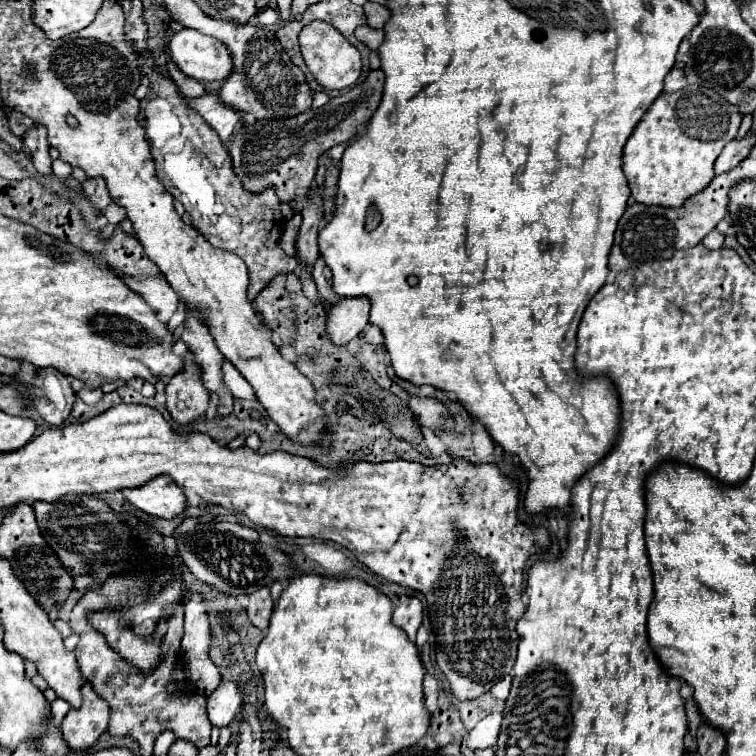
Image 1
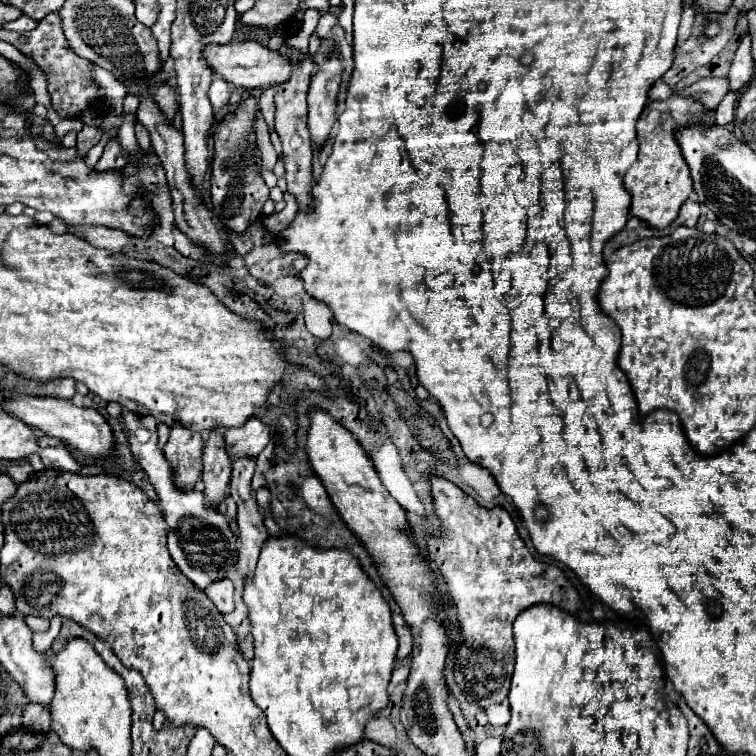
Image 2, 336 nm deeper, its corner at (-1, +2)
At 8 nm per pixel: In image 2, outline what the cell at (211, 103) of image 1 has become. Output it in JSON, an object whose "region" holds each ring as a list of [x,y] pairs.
{"region":[[[214,76],[212,84],[210,84],[210,90],[208,90],[208,96],[210,96],[210,102],[212,102],[214,110],[220,110],[230,100],[230,86],[220,76]]]}

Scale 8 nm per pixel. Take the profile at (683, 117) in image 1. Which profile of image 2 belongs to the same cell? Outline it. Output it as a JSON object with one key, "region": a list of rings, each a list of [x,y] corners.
{"region":[[[672,94],[668,100],[654,100],[640,114],[636,126],[640,144],[638,160],[626,172],[624,188],[632,196],[630,214],[642,218],[646,224],[654,224],[654,228],[670,226],[692,192],[690,170],[676,140],[678,130],[688,128],[690,124],[704,124],[706,128],[712,128],[716,124],[714,110],[706,110],[704,104],[692,96]]]}

